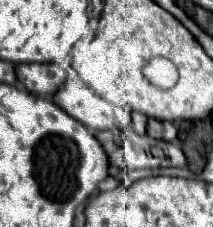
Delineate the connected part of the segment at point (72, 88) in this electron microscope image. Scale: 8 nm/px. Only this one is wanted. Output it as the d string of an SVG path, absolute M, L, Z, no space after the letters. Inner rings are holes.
M71 52L61 62L23 62L23 64L53 64L61 66L67 72L65 86L53 96L53 102L61 106L67 114L77 118L81 124L85 124L89 130L109 130L117 126L115 118L109 114L107 102L97 96L91 88L83 84L79 74L71 66Z

